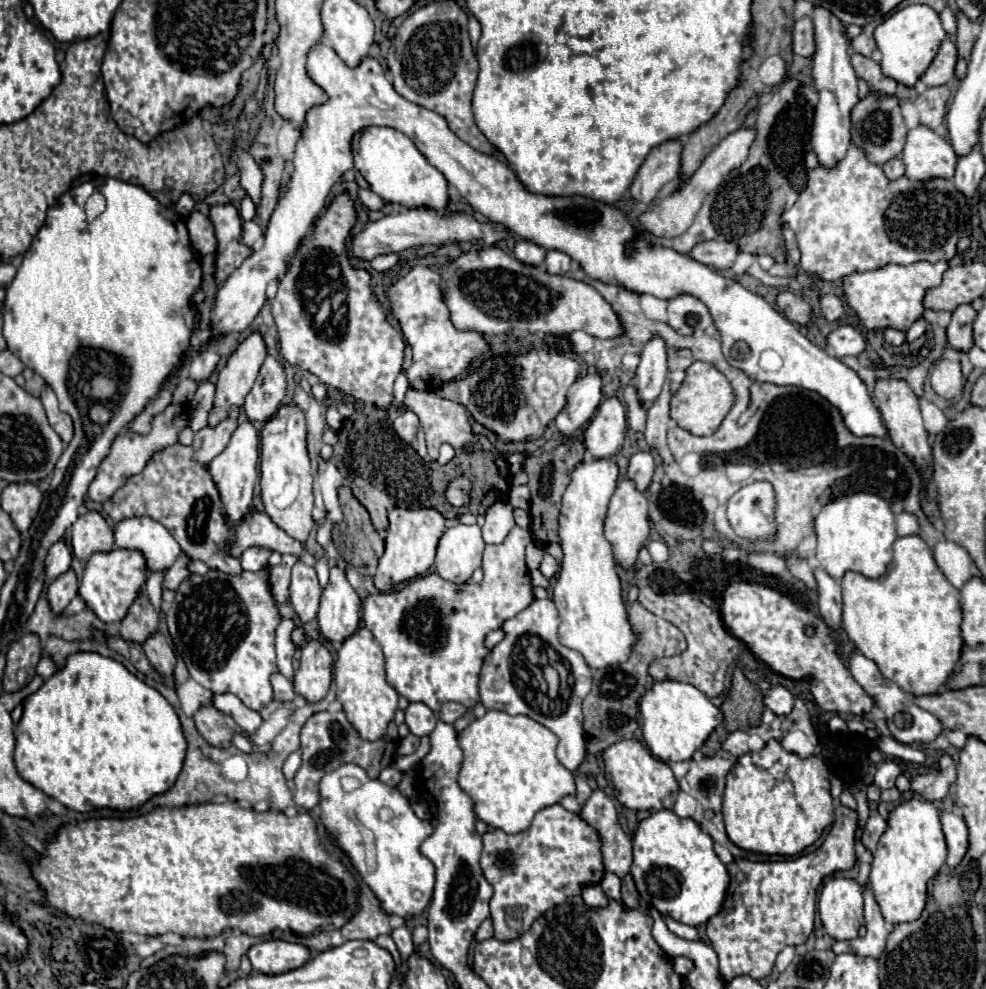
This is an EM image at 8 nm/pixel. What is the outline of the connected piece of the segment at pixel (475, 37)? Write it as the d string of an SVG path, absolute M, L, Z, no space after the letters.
M473 16L469 17L468 31L472 42L472 46L474 48L474 52L475 54L477 54L477 44L481 36L481 26L478 20Z

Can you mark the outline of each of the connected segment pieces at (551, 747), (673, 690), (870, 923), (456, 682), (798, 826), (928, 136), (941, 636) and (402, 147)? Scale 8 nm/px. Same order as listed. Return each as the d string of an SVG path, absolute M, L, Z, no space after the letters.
M488 710L484 718L476 718L458 734L458 744L464 752L460 788L472 798L476 818L506 834L526 830L538 810L576 790L574 776L556 760L556 734L528 716Z
M676 680L654 682L654 686L640 698L638 708L642 714L642 736L646 746L662 762L692 758L710 732L722 722L722 712L700 690Z
M860 884L862 894L864 894L864 924L866 924L866 936L864 938L854 938L848 940L848 944L842 944L842 950L834 950L836 954L842 952L854 952L860 956L872 956L878 958L886 946L886 924L882 918L882 912L878 908L878 902L874 900L874 894L868 884Z
M514 526L504 544L486 546L482 570L484 578L480 584L452 584L440 578L438 574L418 576L406 584L402 590L394 590L388 594L374 592L362 602L362 620L364 626L374 634L374 638L382 644L386 658L386 680L398 690L398 694L406 696L410 702L422 702L438 713L444 702L460 702L466 708L474 708L480 702L478 680L484 658L490 650L484 644L488 632L502 628L508 618L514 618L520 610L528 608L534 600L532 584L528 576L528 568L524 562L524 548L532 540L528 530Z
M770 740L764 750L738 758L728 772L722 814L728 838L746 852L796 856L812 846L834 820L828 768L818 758L800 760Z
M922 124L908 132L902 158L906 176L912 180L930 180L936 176L952 178L958 160L952 144Z
M920 536L894 542L894 560L886 574L870 580L856 572L842 578L842 626L856 650L872 658L882 676L914 696L938 694L956 672L964 640L960 638L960 592L946 580Z
M368 126L354 136L352 154L354 154L356 172L368 182L370 190L376 192L382 200L396 202L406 208L428 206L436 212L448 206L448 200L450 200L448 182L426 160L426 156L414 146L414 142L406 134L394 128Z

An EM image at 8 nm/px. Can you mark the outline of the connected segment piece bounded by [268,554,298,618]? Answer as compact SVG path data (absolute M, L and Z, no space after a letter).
M286 554L278 566L272 566L268 570L268 582L270 582L270 592L276 602L276 608L282 618L294 618L294 610L290 606L288 598L288 586L290 586L290 574L292 566L298 562L298 556Z

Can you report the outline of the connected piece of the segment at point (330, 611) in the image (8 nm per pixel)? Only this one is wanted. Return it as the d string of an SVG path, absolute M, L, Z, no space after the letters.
M330 568L330 582L322 592L318 626L328 642L342 642L360 624L360 598L348 584L342 568Z

